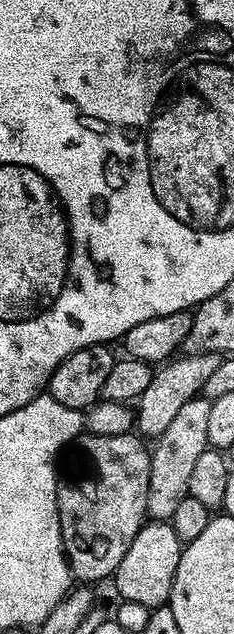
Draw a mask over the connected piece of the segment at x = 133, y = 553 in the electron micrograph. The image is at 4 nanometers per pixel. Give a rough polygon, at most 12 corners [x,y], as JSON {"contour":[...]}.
{"contour":[[148,520],[114,575],[126,602],[163,606],[182,543]]}

